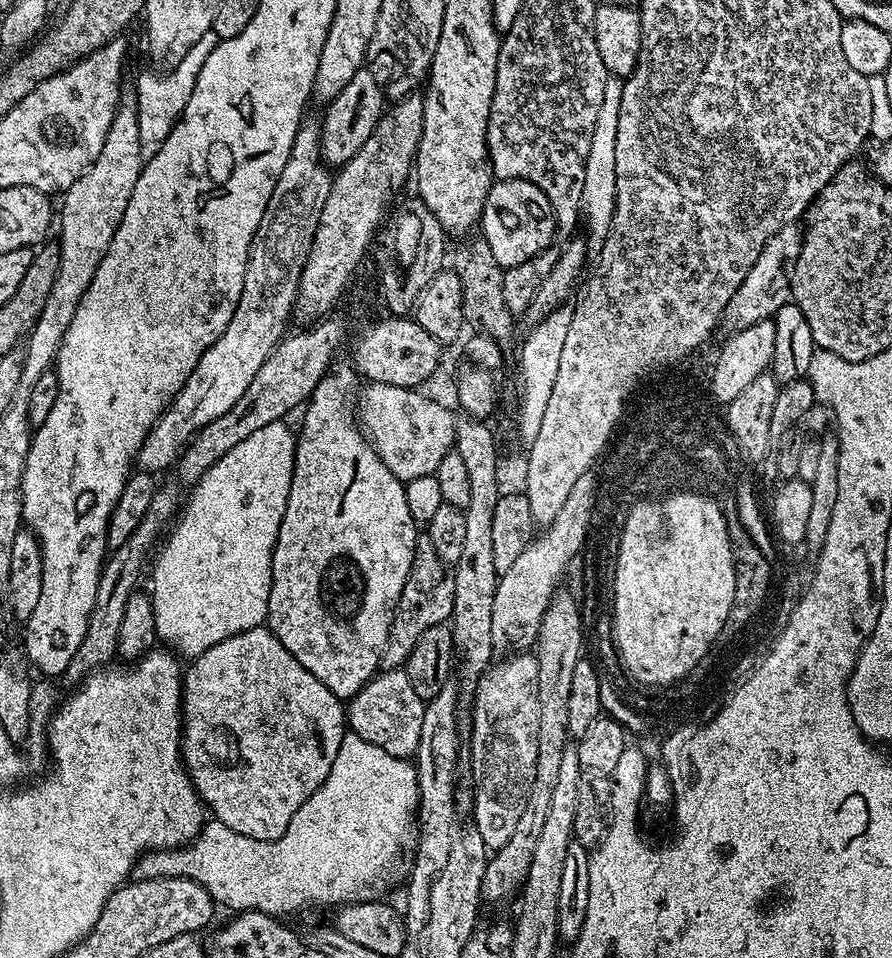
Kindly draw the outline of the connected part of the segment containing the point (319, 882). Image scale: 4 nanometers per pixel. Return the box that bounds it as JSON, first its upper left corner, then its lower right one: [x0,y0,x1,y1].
[188,735,420,918]

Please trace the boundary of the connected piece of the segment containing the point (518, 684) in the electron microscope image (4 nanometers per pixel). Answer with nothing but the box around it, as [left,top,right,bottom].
[470,654,538,850]

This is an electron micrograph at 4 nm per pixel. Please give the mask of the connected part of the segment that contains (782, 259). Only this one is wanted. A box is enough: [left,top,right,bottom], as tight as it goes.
[722,224,801,333]

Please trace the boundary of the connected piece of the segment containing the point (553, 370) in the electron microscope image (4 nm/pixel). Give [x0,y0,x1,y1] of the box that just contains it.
[520,307,572,445]

